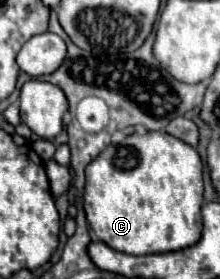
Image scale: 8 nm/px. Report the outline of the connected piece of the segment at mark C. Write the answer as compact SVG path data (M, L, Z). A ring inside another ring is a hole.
M166 132L132 134L86 166L84 210L96 236L126 254L182 250L202 234L202 162L198 152Z

